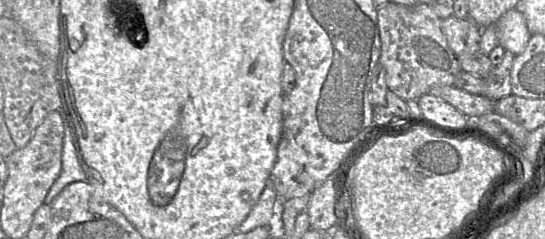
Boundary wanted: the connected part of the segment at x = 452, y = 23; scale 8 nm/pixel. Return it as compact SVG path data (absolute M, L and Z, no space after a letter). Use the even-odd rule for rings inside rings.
M454 16L442 19L441 30L456 56L480 52L482 28L468 19Z

